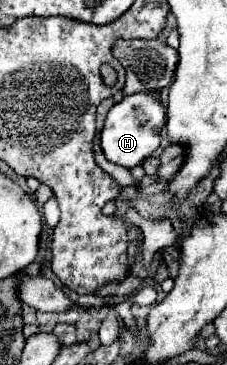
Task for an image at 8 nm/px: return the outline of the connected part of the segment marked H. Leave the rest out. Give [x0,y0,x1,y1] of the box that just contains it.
[101,91,165,169]

